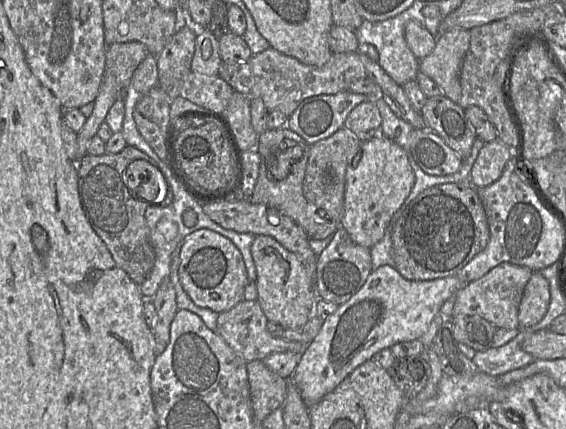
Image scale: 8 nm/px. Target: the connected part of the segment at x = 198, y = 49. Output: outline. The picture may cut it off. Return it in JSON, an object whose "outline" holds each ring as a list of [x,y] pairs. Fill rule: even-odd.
{"outline":[[[197,28],[191,71],[207,76],[219,76],[221,63],[218,40],[207,28]]]}

